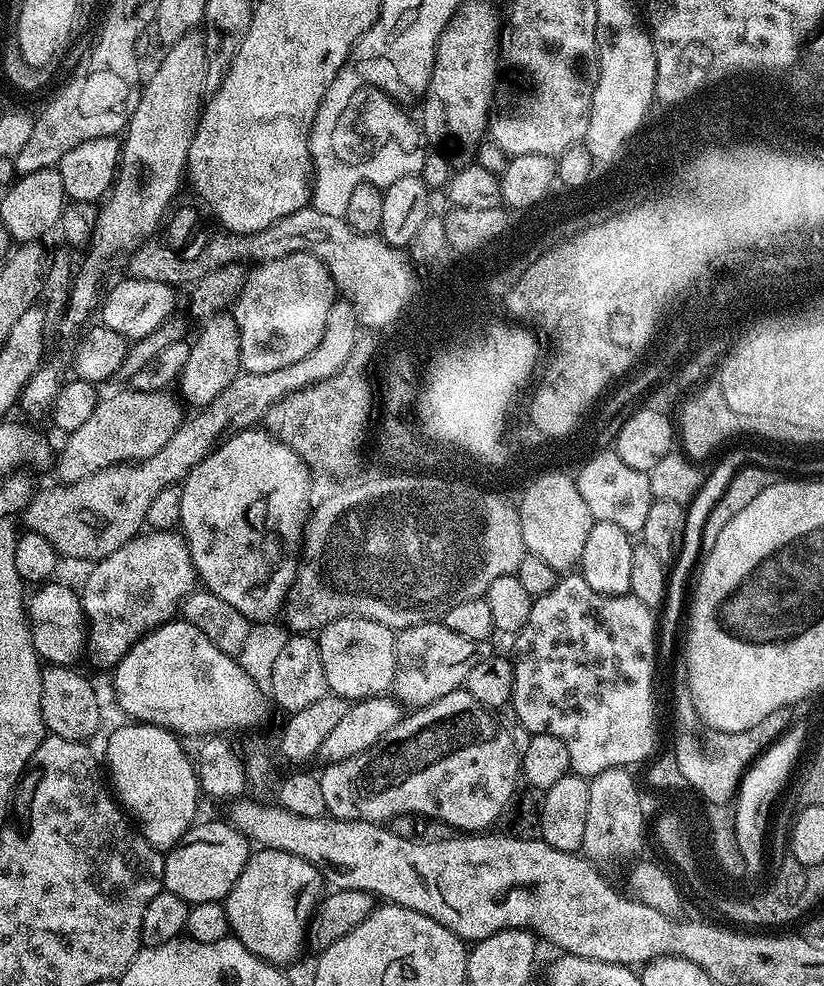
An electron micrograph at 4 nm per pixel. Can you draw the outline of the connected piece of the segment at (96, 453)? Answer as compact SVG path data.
M171 391L116 392L113 396L97 399L94 414L78 430L63 437L60 457L56 460L56 472L64 484L78 482L98 470L106 470L115 464L131 464L150 458L170 442L170 438L186 419L180 409L181 401L171 396Z

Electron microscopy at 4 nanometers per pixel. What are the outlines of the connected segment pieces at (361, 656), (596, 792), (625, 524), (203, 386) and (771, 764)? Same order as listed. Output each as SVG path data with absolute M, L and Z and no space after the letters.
M343 616L319 629L318 643L322 670L326 674L331 695L355 702L389 691L396 669L394 662L396 637L393 629L387 628L382 622L357 616Z
M627 767L611 768L588 780L590 786L590 806L586 813L586 838L583 855L588 858L612 860L615 856L628 856L644 840L644 812L640 809L640 792L636 780Z
M615 450L594 451L580 466L580 473L575 473L574 479L593 521L614 522L614 526L622 526L630 534L639 534L642 526L646 526L646 514L653 502L648 474L626 466Z
M225 310L212 316L209 320L199 325L200 333L196 340L191 341L189 357L186 366L178 379L178 387L182 392L181 397L192 406L203 406L214 402L230 382L239 376L242 369L240 366L240 331L236 325L233 313Z
M797 717L792 726L770 745L748 768L734 801L735 836L741 853L749 855L757 868L765 871L764 844L768 816L774 800L787 784L808 736L808 722Z

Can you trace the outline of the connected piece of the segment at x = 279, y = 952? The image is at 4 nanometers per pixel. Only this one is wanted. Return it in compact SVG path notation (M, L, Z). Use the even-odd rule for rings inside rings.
M262 848L248 857L238 882L223 901L231 935L268 964L288 966L306 948L308 922L322 899L322 877L310 862L282 850Z

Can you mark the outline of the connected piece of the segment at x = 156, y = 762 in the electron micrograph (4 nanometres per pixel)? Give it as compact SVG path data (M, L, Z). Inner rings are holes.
M152 724L125 725L118 727L106 742L104 766L108 784L116 802L133 820L143 839L157 851L166 852L197 819L196 803L202 800L200 781L175 733Z

